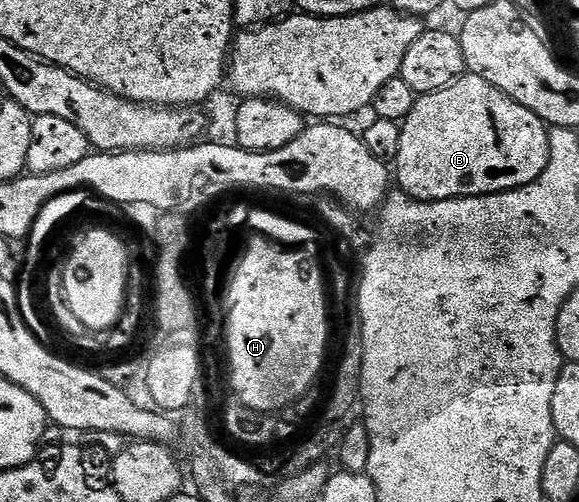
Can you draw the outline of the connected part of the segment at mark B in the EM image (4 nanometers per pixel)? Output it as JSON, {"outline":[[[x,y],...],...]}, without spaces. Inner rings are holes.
{"outline":[[[468,72],[443,90],[416,97],[414,108],[401,123],[401,148],[397,148],[397,156],[393,159],[393,174],[394,177],[395,174],[399,177],[398,189],[418,202],[440,202],[450,198],[479,198],[483,194],[500,194],[506,190],[516,190],[525,184],[533,184],[533,180],[537,180],[537,176],[541,176],[541,172],[545,172],[545,168],[549,164],[550,139],[551,132],[547,123],[537,117],[532,110],[517,104],[517,100],[513,100],[481,76]]]}

